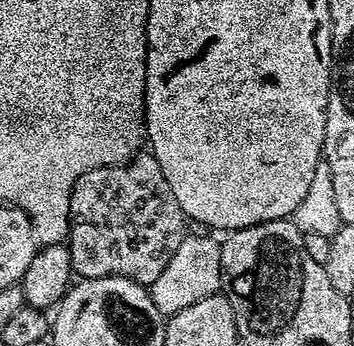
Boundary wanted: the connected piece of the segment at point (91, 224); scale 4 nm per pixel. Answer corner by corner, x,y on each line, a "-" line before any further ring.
140,153
127,163
118,163
115,167
90,169
74,181
70,193
70,217
68,218
68,237
66,246
72,258
73,272
80,279
98,277
126,277
135,283
151,285
161,276
171,257
177,252
186,236
186,216
170,193
166,177
151,153

